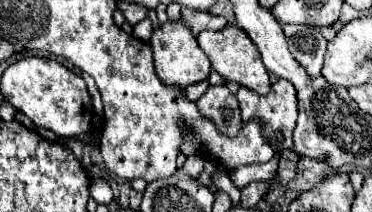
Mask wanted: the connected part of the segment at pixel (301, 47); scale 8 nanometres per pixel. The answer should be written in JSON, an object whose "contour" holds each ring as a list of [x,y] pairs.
{"contour":[[[318,31],[296,33],[288,39],[288,49],[310,77],[318,77],[322,63],[324,63],[326,43],[328,41]]]}

